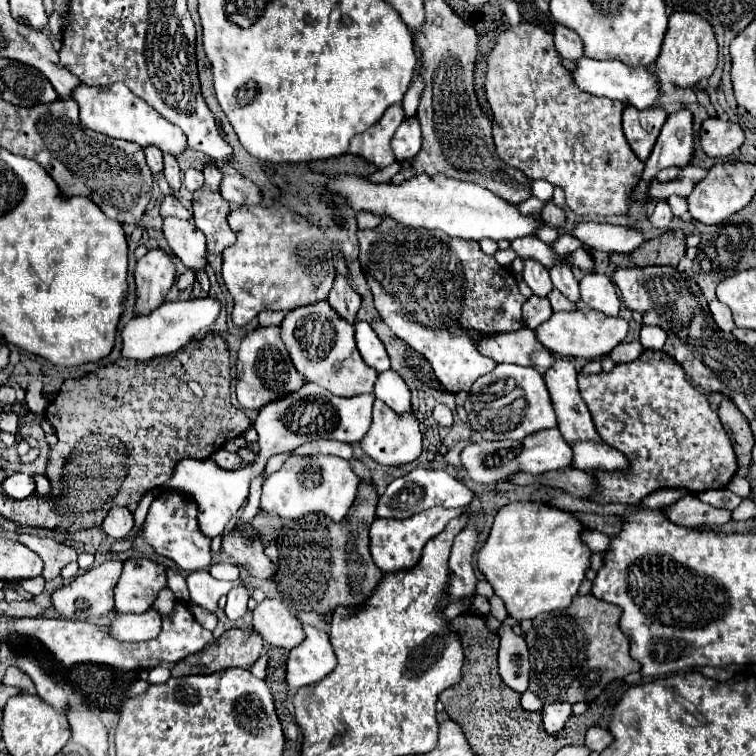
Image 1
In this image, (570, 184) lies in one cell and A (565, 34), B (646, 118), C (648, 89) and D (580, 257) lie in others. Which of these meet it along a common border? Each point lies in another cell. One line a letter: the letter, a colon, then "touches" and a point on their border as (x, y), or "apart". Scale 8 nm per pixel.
A: touches (554, 43)
B: touches (626, 138)
C: touches (595, 94)
D: apart

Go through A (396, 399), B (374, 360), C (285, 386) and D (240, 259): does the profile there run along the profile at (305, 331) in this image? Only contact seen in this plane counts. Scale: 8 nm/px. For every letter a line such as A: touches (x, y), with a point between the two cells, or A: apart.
A: touches (374, 382)
B: touches (360, 353)
C: touches (290, 356)
D: touches (306, 304)

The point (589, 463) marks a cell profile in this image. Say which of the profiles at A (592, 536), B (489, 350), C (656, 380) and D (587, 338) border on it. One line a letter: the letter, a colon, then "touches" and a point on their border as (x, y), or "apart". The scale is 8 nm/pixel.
A: apart
B: touches (551, 366)
C: touches (600, 435)
D: touches (565, 357)

